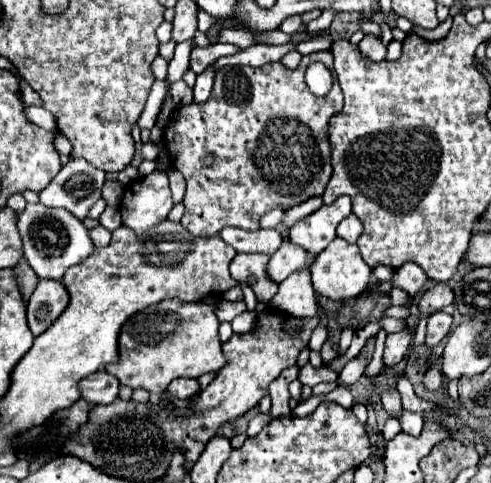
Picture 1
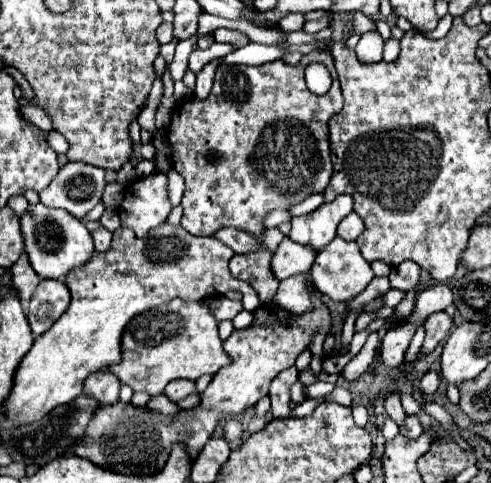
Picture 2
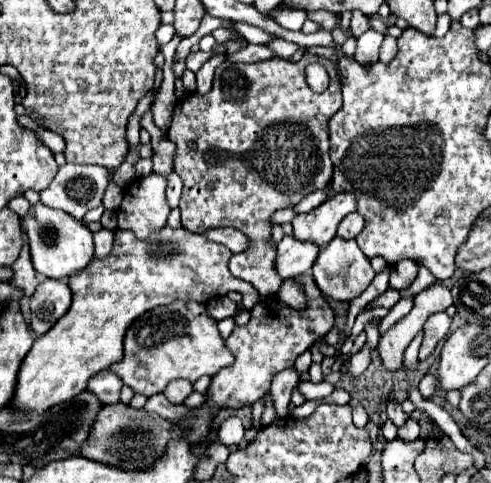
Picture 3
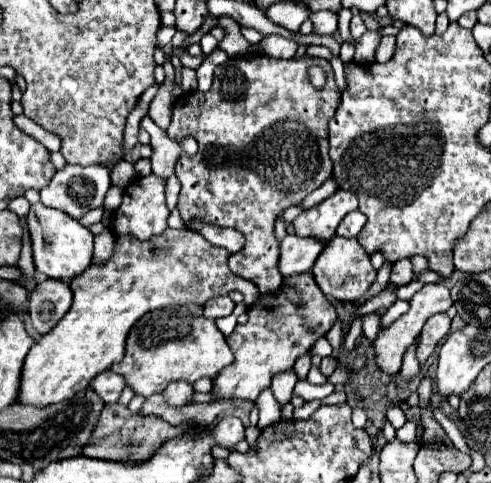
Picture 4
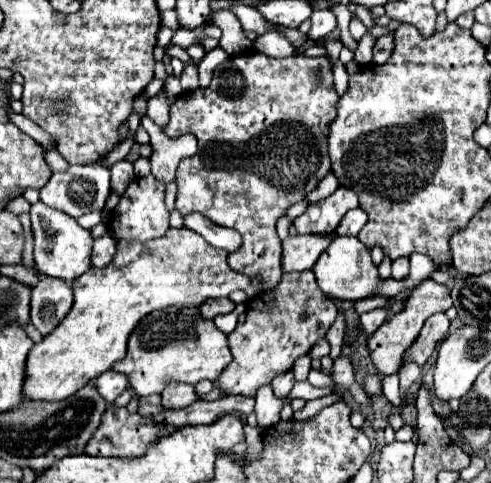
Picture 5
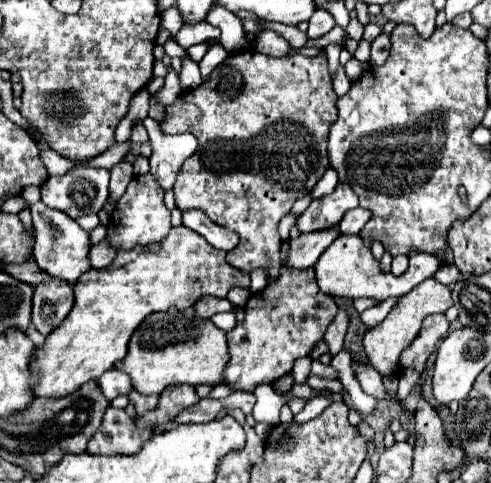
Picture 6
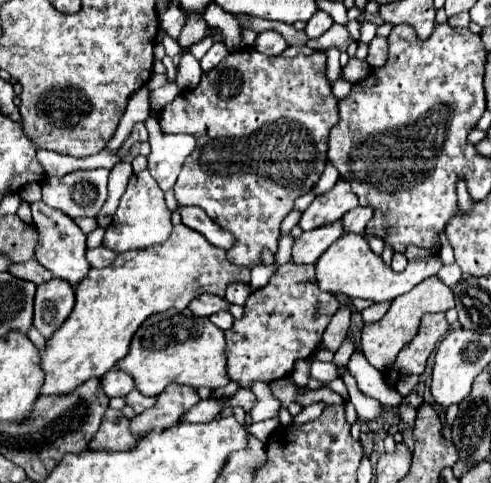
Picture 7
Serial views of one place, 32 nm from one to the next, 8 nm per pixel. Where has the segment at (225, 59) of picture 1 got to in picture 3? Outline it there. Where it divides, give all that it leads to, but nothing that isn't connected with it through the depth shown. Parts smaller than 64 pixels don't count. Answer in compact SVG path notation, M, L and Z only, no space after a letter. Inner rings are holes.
M248 44L244 50L240 50L236 54L230 54L228 60L232 60L232 62L256 62L256 60L268 60L272 56L274 54L270 50L266 50L266 46L262 46L262 44Z

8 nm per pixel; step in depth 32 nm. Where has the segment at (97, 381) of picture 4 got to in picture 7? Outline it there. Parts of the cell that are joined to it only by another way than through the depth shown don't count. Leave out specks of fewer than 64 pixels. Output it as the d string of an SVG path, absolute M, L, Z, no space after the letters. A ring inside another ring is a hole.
M110 370L102 376L102 388L108 398L116 398L116 396L126 396L128 392L132 392L136 384L132 384L132 376L128 376L126 372Z

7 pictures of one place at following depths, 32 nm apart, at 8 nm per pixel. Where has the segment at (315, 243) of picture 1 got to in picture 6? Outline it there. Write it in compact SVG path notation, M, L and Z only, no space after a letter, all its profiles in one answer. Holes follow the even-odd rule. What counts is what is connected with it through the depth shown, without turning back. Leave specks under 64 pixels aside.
M338 184L334 192L312 200L312 204L306 208L306 212L298 218L296 226L300 232L314 232L322 228L336 226L342 216L358 206L358 196L348 188L348 184Z

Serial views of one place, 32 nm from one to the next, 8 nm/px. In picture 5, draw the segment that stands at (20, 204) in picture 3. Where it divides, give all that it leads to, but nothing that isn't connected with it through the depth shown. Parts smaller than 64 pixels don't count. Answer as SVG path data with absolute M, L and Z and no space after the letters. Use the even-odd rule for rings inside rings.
M18 196L18 198L10 200L10 202L6 204L6 208L4 208L4 210L12 212L12 214L22 214L22 212L28 212L28 210L30 210L30 204L28 204L22 196Z

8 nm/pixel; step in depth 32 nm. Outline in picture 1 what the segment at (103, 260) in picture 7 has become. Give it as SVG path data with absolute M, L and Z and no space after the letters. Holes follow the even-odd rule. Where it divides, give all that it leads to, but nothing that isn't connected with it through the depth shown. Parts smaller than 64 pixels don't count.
M98 226L98 228L90 230L90 238L92 238L96 248L106 248L110 244L110 240L112 240L112 234L104 226Z

